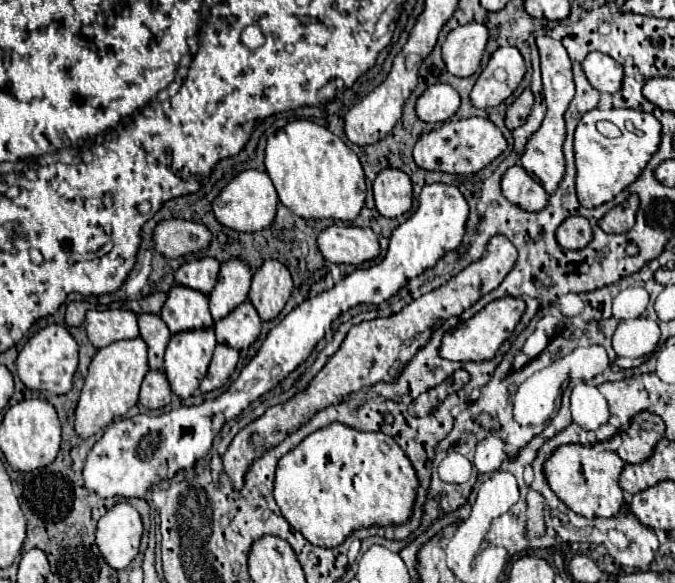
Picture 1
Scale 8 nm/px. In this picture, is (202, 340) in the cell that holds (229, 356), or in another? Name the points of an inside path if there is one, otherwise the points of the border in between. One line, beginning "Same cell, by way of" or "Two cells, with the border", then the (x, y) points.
Two cells, with the border (199, 389), (200, 383), (202, 382), (202, 379), (206, 376), (208, 367), (210, 366), (213, 357), (213, 352), (214, 349), (217, 347), (217, 344)

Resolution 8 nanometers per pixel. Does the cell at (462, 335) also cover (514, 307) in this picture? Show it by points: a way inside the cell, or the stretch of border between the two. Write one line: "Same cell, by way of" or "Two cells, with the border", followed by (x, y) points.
Same cell, by way of (488, 323)

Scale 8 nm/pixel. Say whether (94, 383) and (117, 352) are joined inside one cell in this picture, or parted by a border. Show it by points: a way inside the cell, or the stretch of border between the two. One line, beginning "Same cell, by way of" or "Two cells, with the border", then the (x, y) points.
Same cell, by way of (104, 369)

